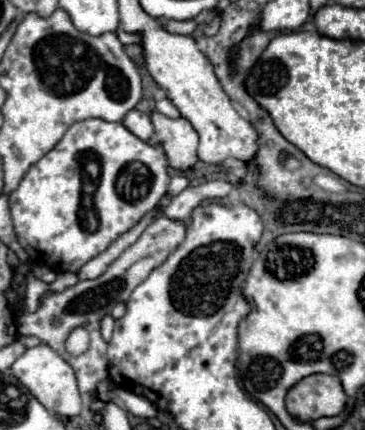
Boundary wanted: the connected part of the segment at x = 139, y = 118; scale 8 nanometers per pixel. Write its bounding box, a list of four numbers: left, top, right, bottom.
[121,110,153,140]

